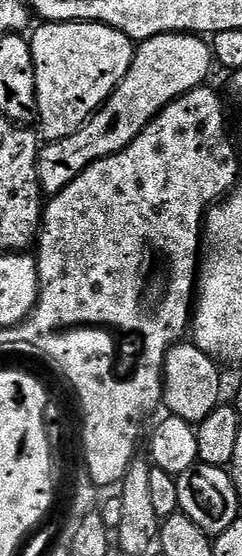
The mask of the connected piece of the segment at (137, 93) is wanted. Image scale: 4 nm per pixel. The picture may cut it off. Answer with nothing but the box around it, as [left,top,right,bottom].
[40,33,214,194]

